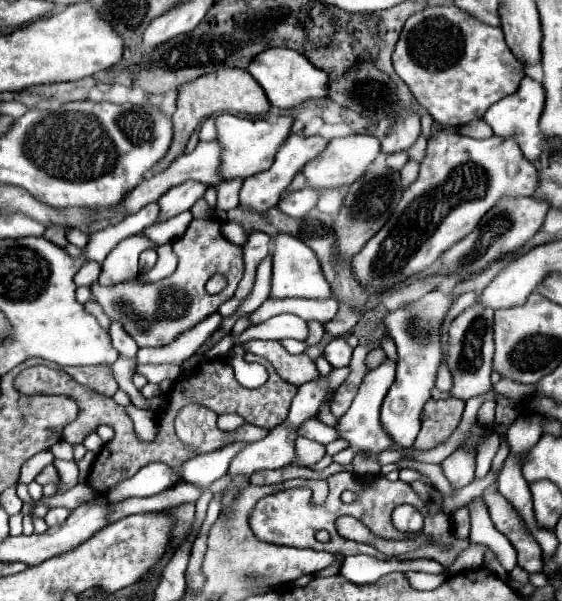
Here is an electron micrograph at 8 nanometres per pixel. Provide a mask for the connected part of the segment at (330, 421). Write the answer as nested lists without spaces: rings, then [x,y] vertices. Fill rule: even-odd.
[[[328,394],[324,406],[320,408],[320,412],[318,412],[318,420],[324,422],[324,424],[328,424],[328,426],[338,426],[338,418],[330,412],[330,400],[332,400],[332,394]]]

